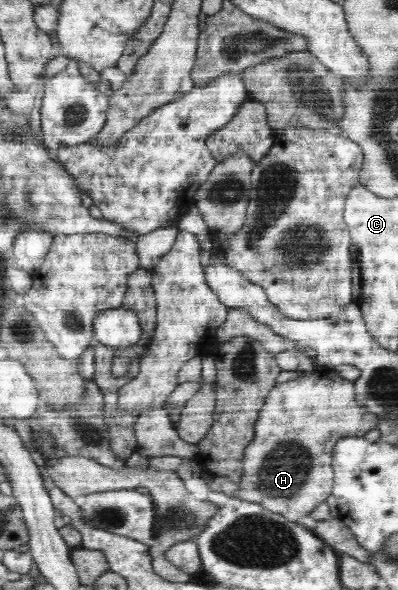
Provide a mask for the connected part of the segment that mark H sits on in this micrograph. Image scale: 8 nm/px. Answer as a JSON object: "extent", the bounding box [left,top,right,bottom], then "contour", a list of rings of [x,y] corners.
{"extent":[235,373,379,522],"contour":[[[334,373],[334,379],[310,379],[298,377],[288,383],[277,384],[265,400],[260,417],[256,421],[256,437],[244,452],[243,472],[239,479],[235,499],[259,503],[294,522],[333,494],[334,473],[332,469],[332,447],[348,435],[365,436],[377,429],[379,419],[370,411],[366,413],[356,401],[356,387]]]}

